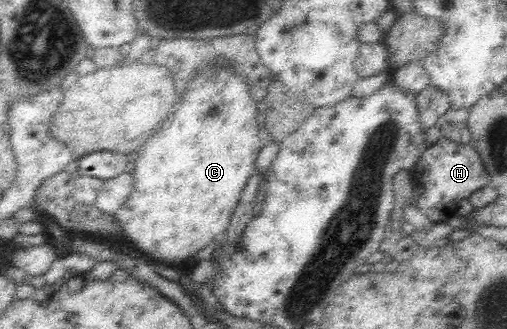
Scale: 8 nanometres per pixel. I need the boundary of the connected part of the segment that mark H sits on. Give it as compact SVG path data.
M443 138L425 150L410 173L417 183L426 188L426 193L415 201L417 208L421 209L433 224L452 217L460 199L467 198L473 192L491 184L491 177L480 155L470 145L457 145Z

